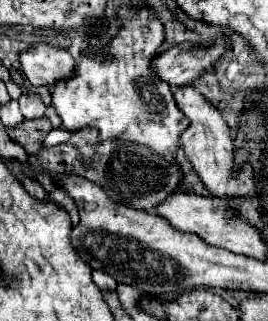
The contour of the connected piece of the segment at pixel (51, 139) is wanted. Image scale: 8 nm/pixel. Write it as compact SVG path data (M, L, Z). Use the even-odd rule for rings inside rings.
M52 129L46 139L44 139L44 147L50 147L50 145L58 145L58 143L66 143L66 139L70 137L70 131L62 131L60 129Z

